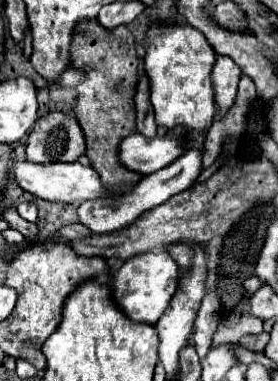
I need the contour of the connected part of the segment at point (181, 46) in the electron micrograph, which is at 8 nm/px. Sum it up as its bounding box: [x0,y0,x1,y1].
[142,24,216,148]

